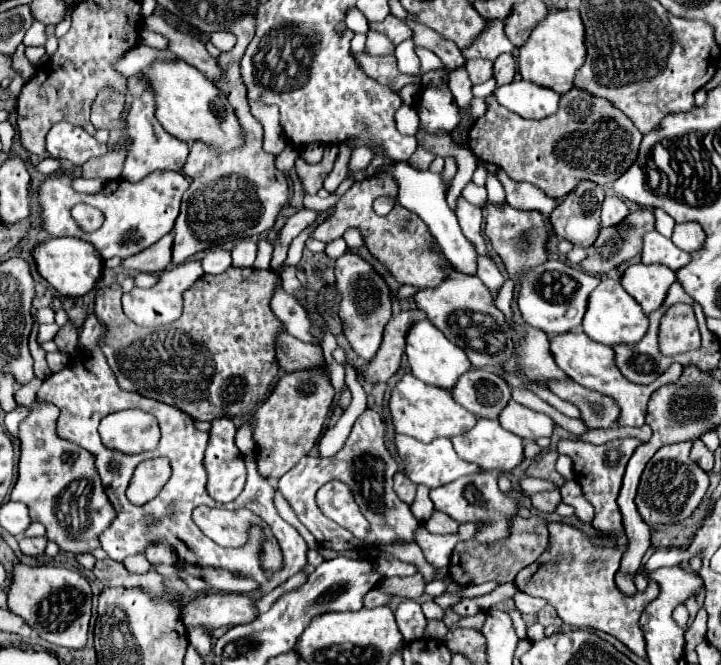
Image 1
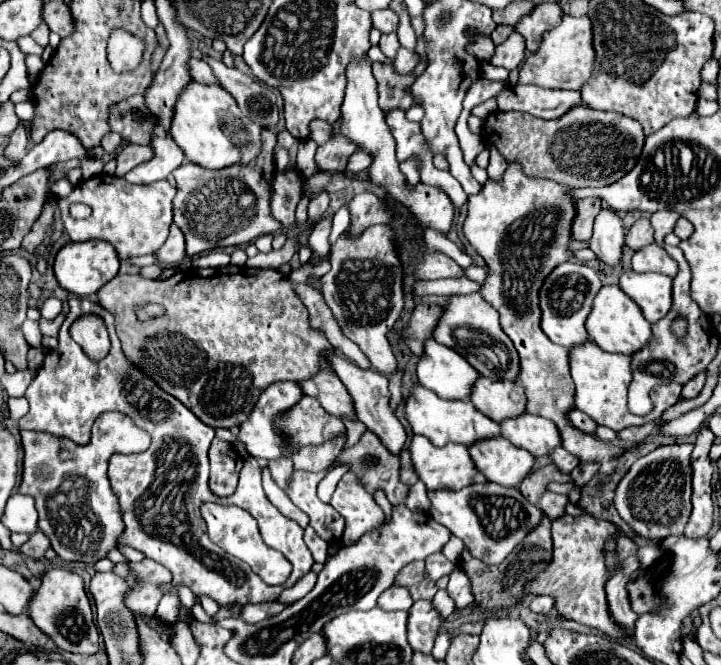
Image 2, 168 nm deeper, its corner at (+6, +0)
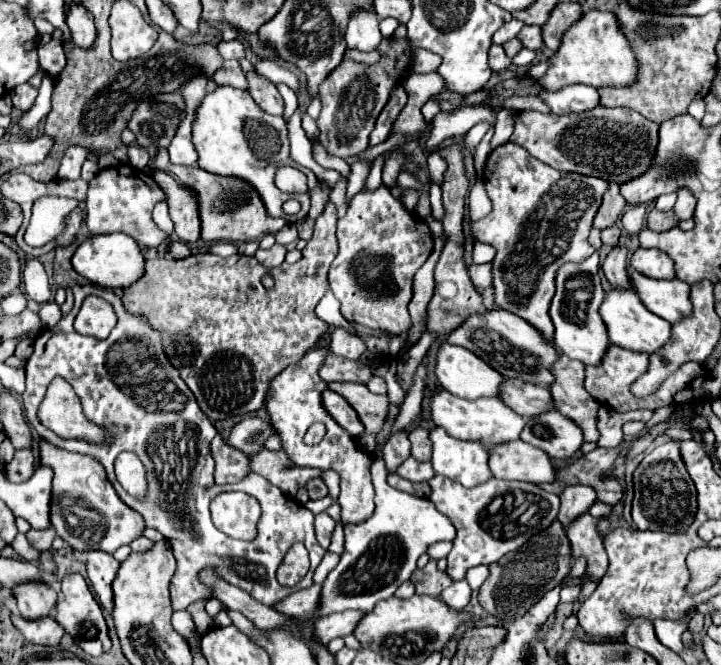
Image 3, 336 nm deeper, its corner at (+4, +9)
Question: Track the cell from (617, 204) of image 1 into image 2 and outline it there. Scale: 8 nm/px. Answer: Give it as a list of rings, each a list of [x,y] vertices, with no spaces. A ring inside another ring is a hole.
[[[603,209],[593,227],[593,237],[591,237],[591,249],[597,253],[597,259],[601,259],[609,267],[621,265],[623,257],[623,243],[625,243],[625,231],[621,225],[621,219],[617,217],[615,211]]]

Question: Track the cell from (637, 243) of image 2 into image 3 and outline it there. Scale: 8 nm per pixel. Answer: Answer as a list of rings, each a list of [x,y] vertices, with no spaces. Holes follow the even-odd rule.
[[[651,210],[649,216],[647,216],[647,228],[653,230],[653,232],[665,232],[665,230],[671,230],[679,224],[679,218],[673,214],[673,212],[659,212],[659,210]]]

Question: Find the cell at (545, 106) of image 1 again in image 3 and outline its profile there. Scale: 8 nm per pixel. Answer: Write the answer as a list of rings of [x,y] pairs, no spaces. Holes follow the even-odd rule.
[[[573,84],[565,86],[565,90],[543,90],[537,94],[553,114],[569,114],[569,112],[583,112],[599,106],[599,94],[593,86]]]

